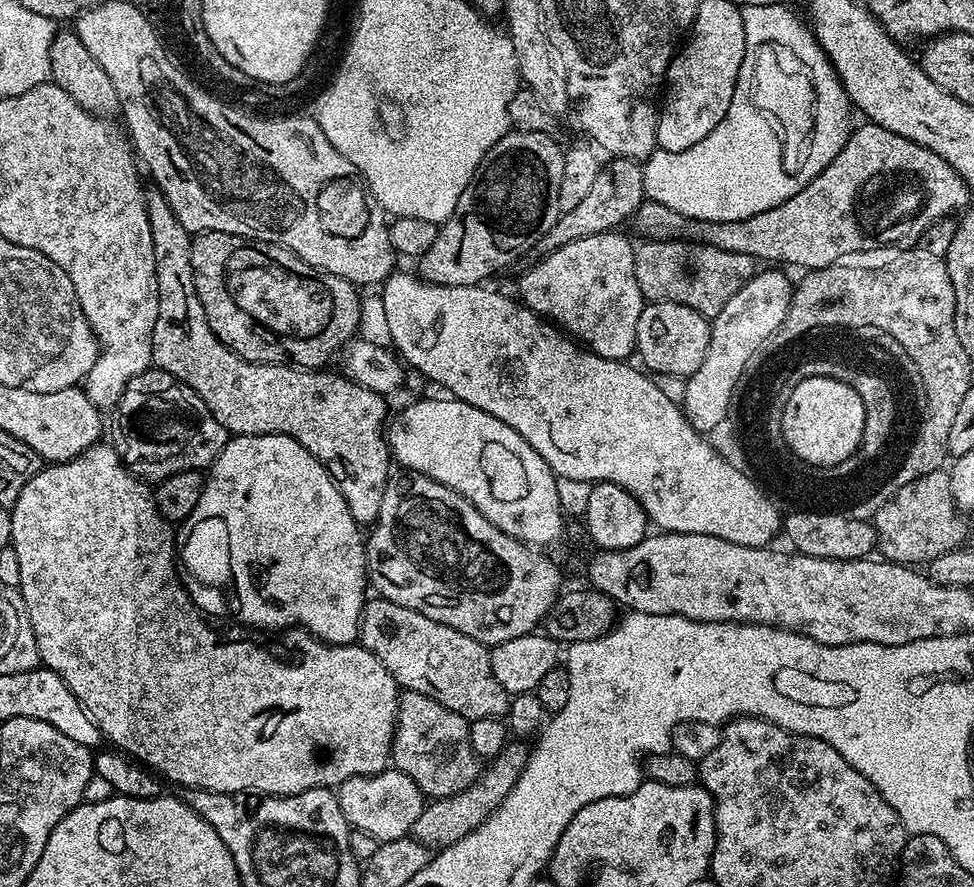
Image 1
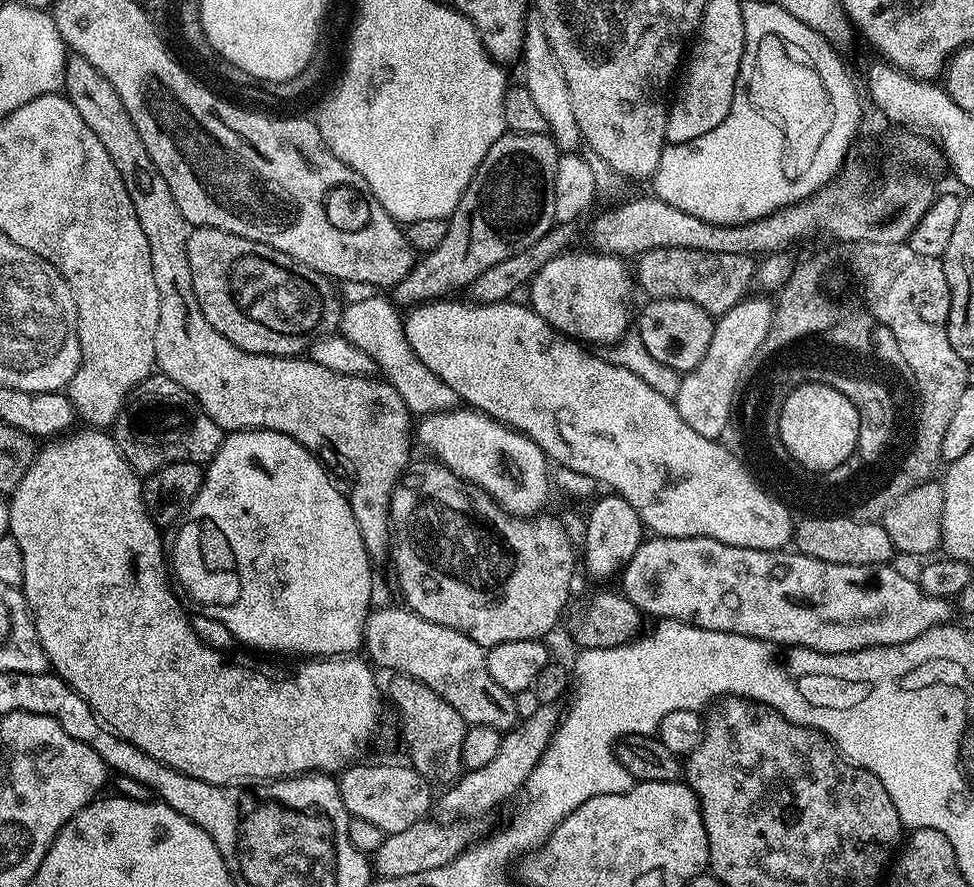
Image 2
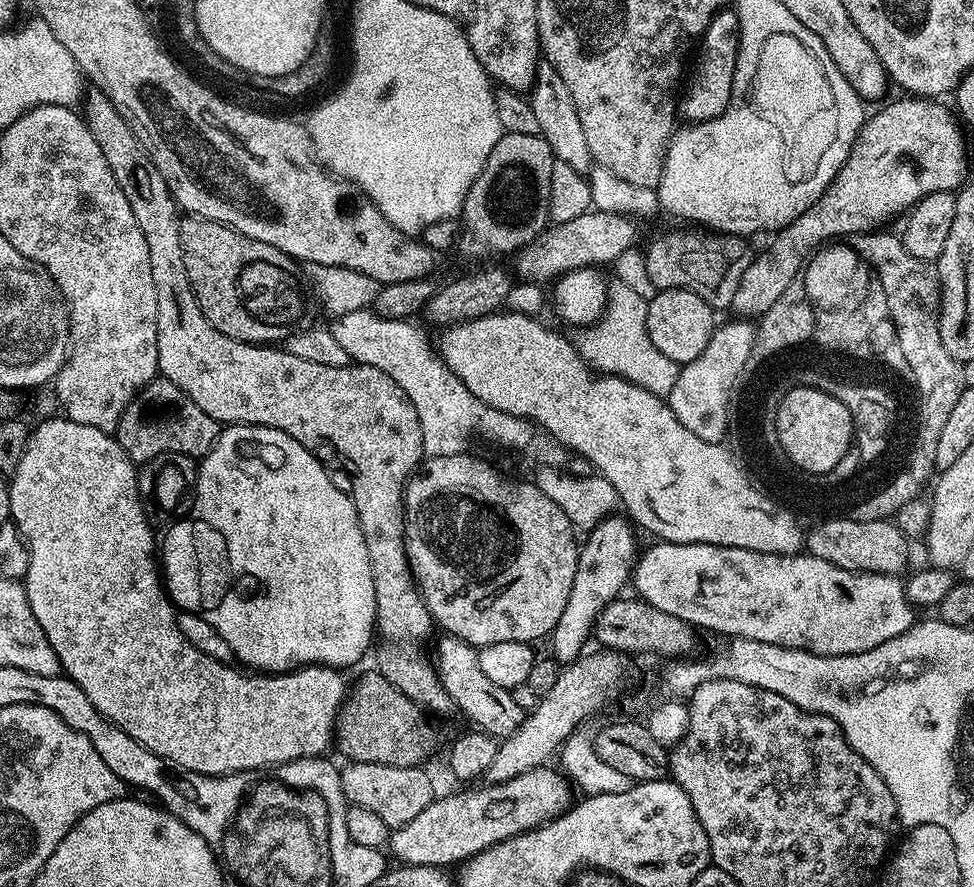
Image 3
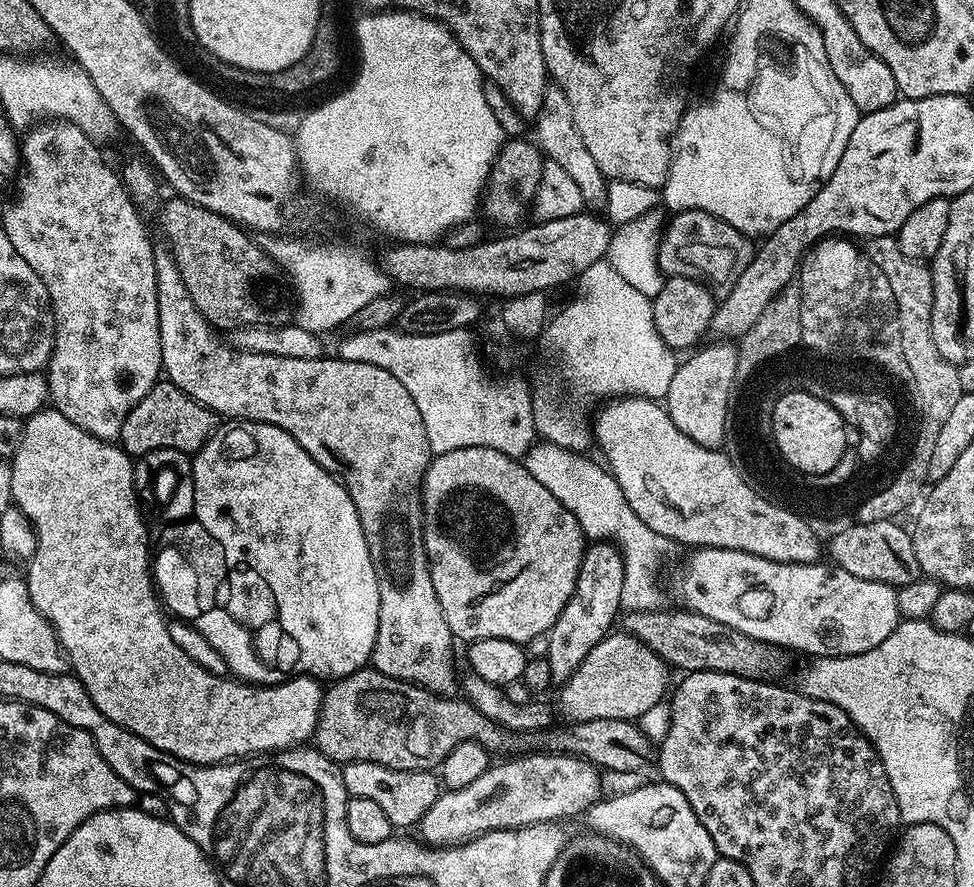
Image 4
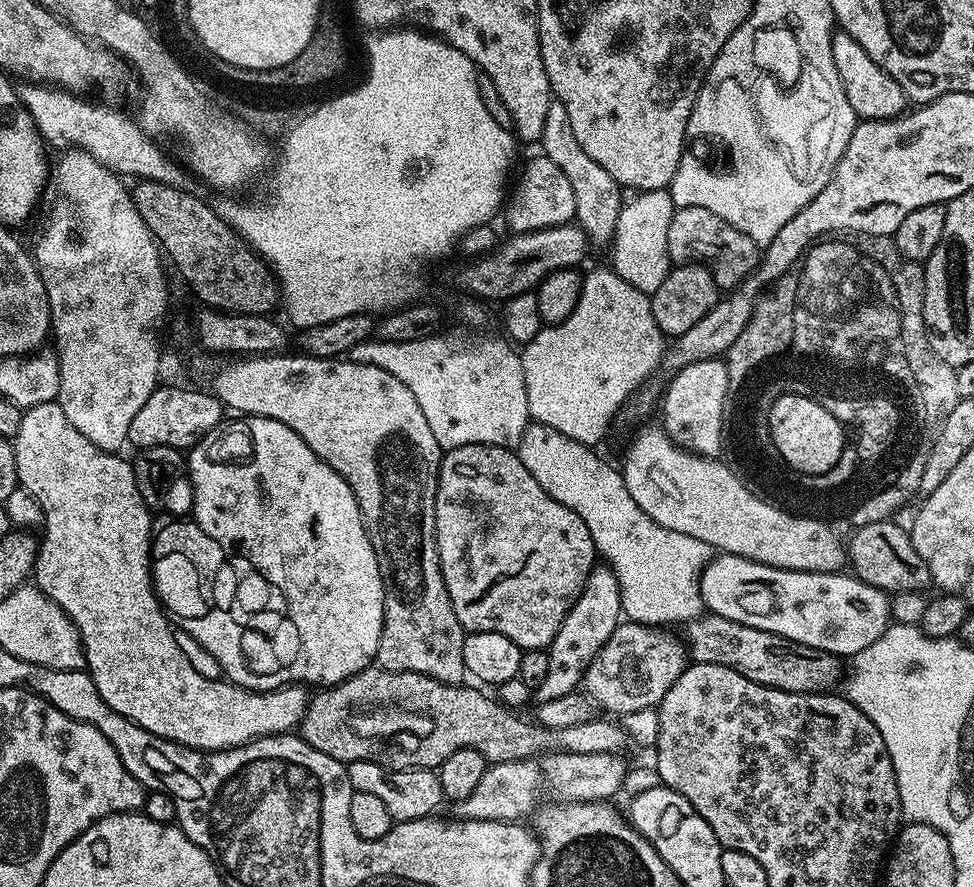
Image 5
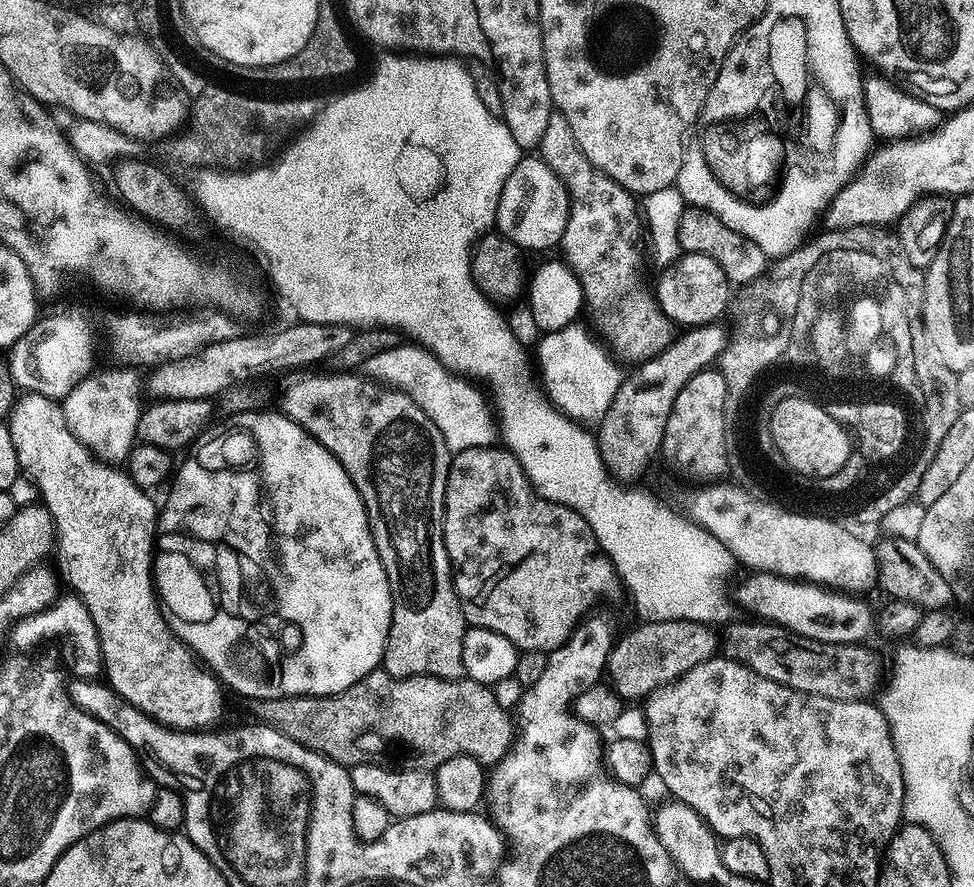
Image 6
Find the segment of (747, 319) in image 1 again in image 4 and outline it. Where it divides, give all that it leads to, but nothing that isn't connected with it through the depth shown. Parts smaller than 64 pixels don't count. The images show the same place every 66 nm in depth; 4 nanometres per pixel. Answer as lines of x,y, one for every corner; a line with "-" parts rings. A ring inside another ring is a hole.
732,342
712,343
716,344
697,347
689,360
681,359
677,363
666,397
666,407
674,426
686,434
686,438
698,442
698,446
719,449
724,443
727,396
735,376
737,345

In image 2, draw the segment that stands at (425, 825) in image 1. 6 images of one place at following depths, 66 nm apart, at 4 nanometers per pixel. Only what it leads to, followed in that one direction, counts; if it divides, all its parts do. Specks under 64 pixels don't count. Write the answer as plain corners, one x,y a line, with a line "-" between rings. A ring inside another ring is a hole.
541,704
534,714
523,717
516,727
508,729
502,735
502,746
498,746
498,754
486,766
469,768
444,793
439,793
434,804
434,812
441,821
456,822
459,816
480,816
498,804
504,803
512,795
519,793
524,783
530,778
534,766
542,758
552,740
552,733
558,723
558,710
556,704

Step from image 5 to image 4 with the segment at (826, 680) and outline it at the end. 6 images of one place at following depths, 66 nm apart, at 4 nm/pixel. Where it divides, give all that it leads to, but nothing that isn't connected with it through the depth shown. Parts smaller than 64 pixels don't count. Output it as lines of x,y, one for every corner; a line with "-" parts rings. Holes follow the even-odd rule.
679,610
680,612
664,611
625,611
622,616
622,621
624,620
622,628
628,635
638,638
646,646
650,646
650,650
654,650
654,654
662,657
665,664
669,666
677,664
682,670
681,673
729,672
739,676
749,676
752,680
764,680
765,678
776,678
779,672
784,672
788,668
790,653
787,648
779,648
773,644
750,638
730,626
706,618
701,612
689,612
687,610

